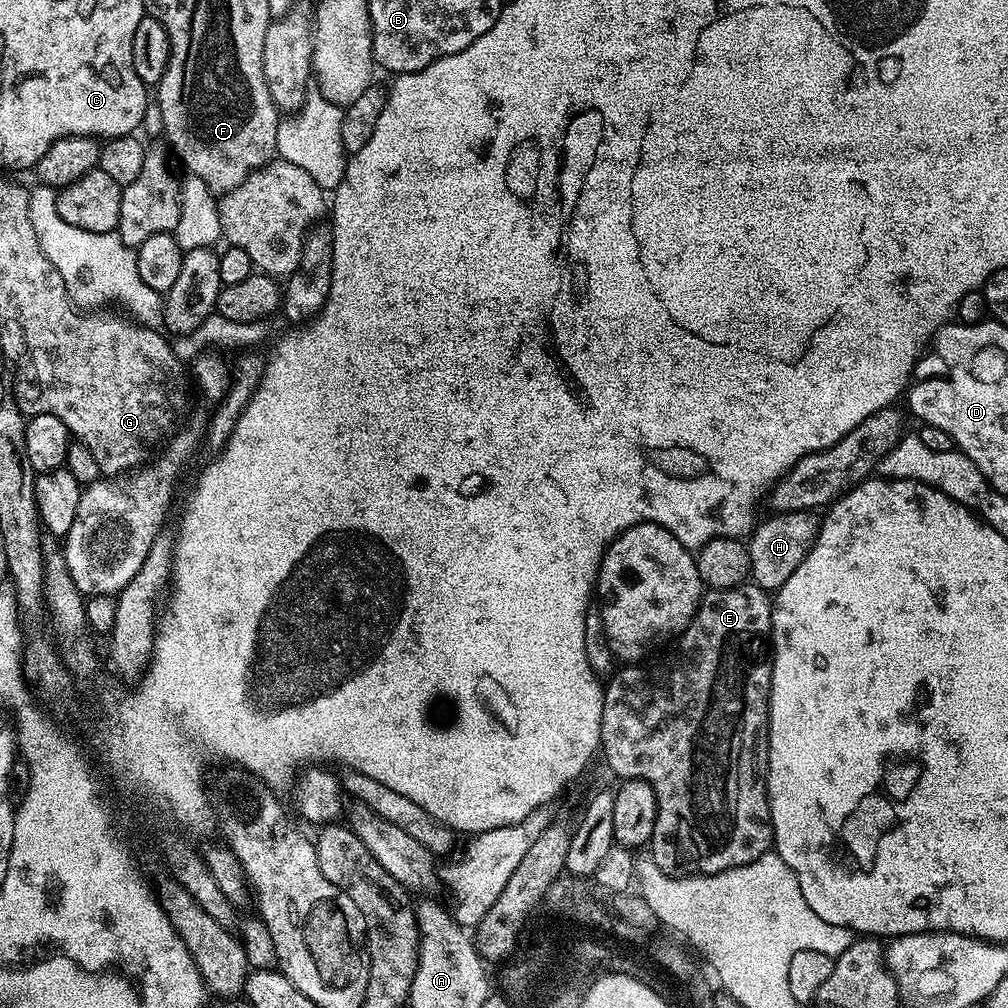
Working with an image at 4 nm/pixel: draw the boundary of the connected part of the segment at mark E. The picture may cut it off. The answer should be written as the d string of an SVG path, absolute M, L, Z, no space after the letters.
M745 582L737 588L705 591L694 618L679 637L680 661L676 664L676 676L666 677L664 684L652 684L651 674L640 668L644 666L620 666L624 668L617 667L604 684L599 751L602 756L604 752L604 760L614 775L624 780L645 780L654 790L658 818L654 818L650 858L664 872L688 874L695 870L699 875L709 876L715 872L724 872L727 868L746 866L773 847L772 815L768 805L768 695L772 693L772 661L770 640L766 635L772 631L772 606L769 593L753 582Z

